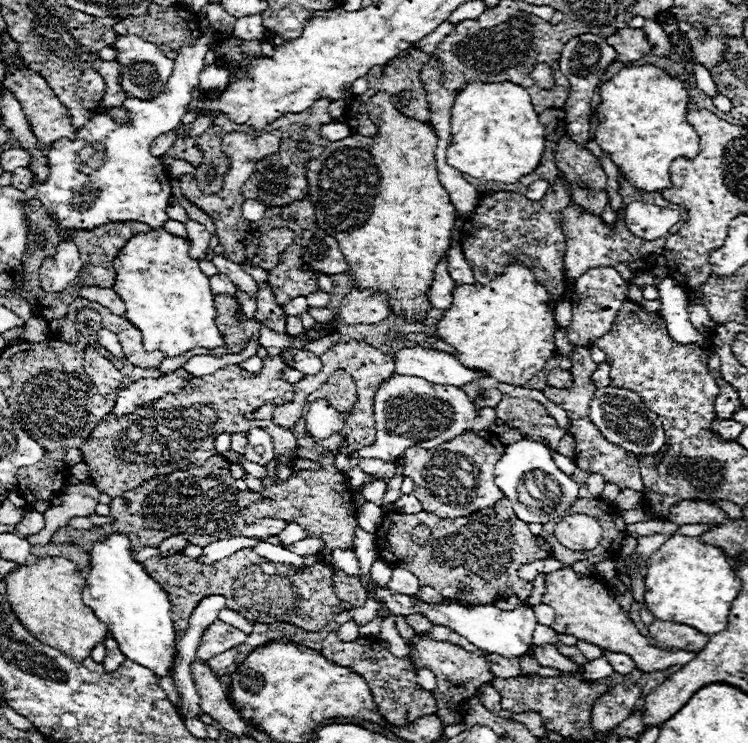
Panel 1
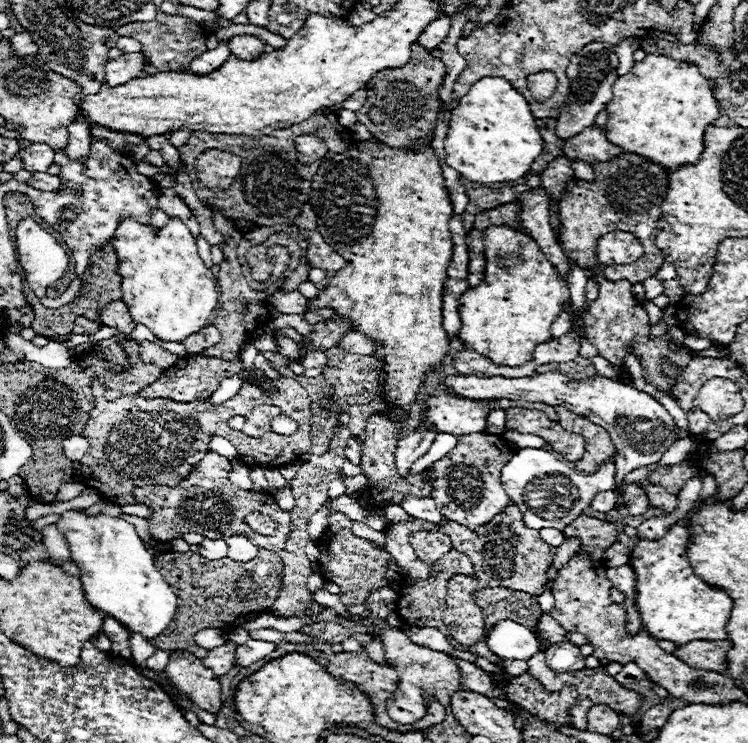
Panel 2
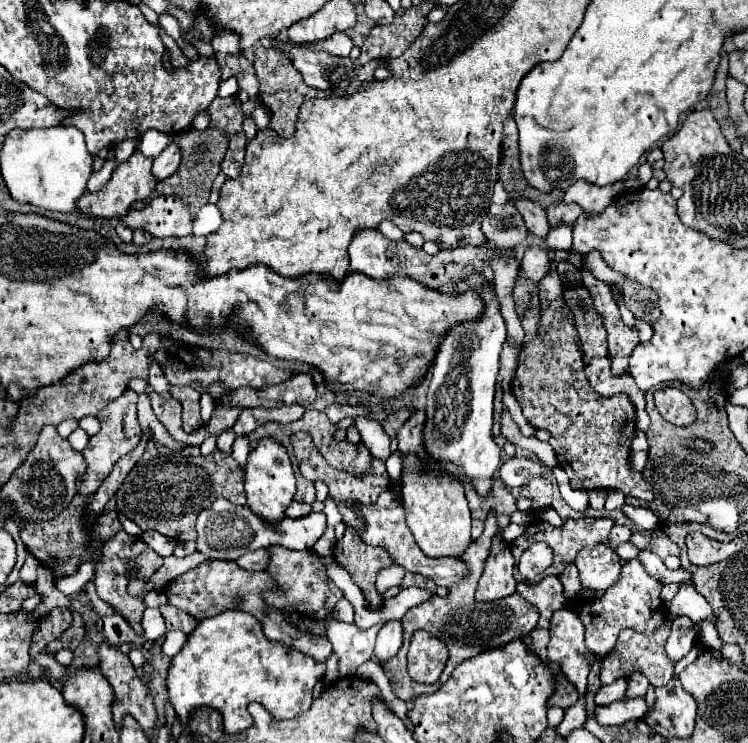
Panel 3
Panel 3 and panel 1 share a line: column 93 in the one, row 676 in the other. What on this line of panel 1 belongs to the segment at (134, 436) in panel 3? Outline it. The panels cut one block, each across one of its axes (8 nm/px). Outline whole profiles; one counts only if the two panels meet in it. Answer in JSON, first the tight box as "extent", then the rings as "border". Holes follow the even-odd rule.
{"extent":[412,638,494,726],"border":[[[414,638],[414,648],[412,648],[412,662],[414,666],[426,666],[434,672],[434,676],[438,678],[438,690],[434,690],[434,696],[438,698],[438,716],[442,718],[444,726],[460,720],[460,714],[458,712],[450,712],[446,710],[446,704],[448,702],[454,702],[458,704],[462,698],[468,698],[472,694],[476,694],[478,686],[480,684],[486,684],[494,678],[494,674],[490,672],[490,658],[486,656],[478,656],[474,652],[468,652],[456,644],[450,644],[450,642],[434,642],[430,638]]]}

